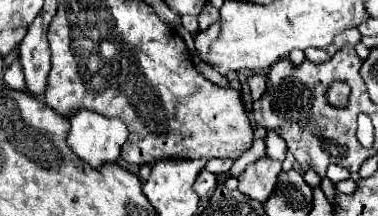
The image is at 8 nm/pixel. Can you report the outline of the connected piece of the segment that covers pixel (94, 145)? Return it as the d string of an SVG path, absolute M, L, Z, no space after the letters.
M77 109L69 117L69 135L67 135L67 145L71 147L73 153L77 153L79 159L87 161L91 167L99 167L103 163L115 163L121 153L121 145L127 141L127 129L123 121L103 117L99 113L93 113L89 109Z

